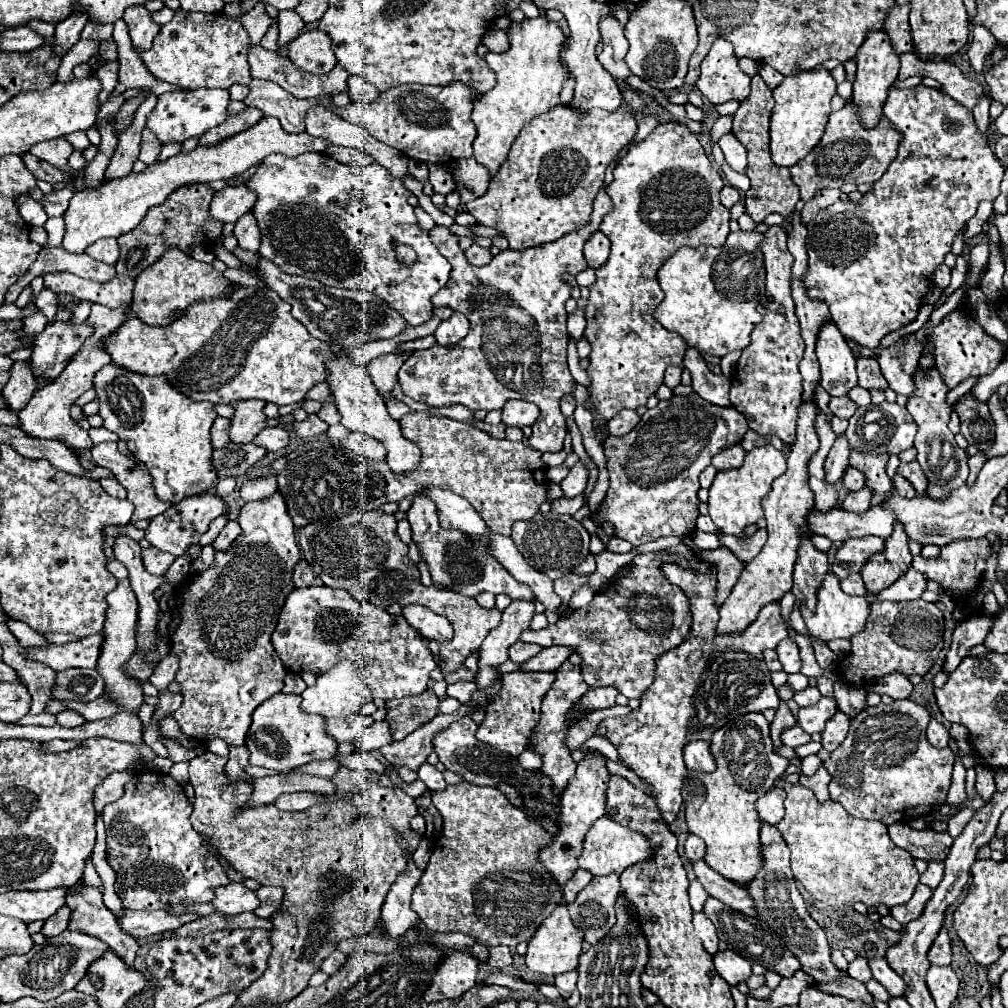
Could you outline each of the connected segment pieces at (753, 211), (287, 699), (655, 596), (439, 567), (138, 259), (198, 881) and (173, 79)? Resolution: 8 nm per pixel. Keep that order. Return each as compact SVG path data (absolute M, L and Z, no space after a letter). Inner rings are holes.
M759 74L753 76L751 84L751 98L745 100L739 110L733 116L733 128L731 134L745 146L747 150L747 168L745 174L751 180L751 188L745 196L745 212L757 222L765 222L765 218L773 212L781 216L789 216L795 210L795 204L799 202L799 188L793 184L789 168L779 168L773 164L769 154L769 116L773 110L773 96L771 88L761 80Z
M275 694L265 700L253 712L253 722L247 732L245 746L249 748L249 764L273 768L277 772L291 772L313 760L329 760L337 754L337 742L325 732L325 720L315 714L307 714L299 708L301 696Z
M651 552L651 554L639 554L633 558L633 562L627 566L629 574L613 578L605 588L601 588L593 602L581 610L575 610L569 618L559 620L555 624L549 624L543 630L527 630L521 634L519 640L531 640L535 644L547 646L571 646L577 650L577 654L583 658L581 672L589 686L613 686L619 694L627 698L639 698L655 680L655 660L673 648L677 648L691 630L691 610L689 610L689 598L681 592L679 586L669 584L669 580L661 574L661 568L665 562L679 564L681 568L693 568L695 572L709 572L707 562L699 558L699 554L693 554L691 558L683 558L681 554L671 552Z
M415 496L413 506L407 512L407 520L413 530L413 544L419 548L421 560L429 566L431 580L435 586L441 588L451 588L461 592L463 596L479 596L481 592L491 592L491 594L507 594L511 600L533 600L531 590L523 584L519 584L493 556L487 554L489 550L489 538L479 536L479 538L469 538L463 532L447 530L441 528L439 516L435 512L435 504L427 498Z
M187 184L171 192L163 204L151 208L135 230L117 238L121 248L121 258L115 264L117 274L137 278L147 266L157 262L171 246L177 246L185 254L191 254L191 246L215 244L215 240L223 232L223 222L215 220L209 214L213 194L215 190L209 184Z
M141 772L125 784L125 794L105 806L107 862L123 886L119 898L129 910L161 910L211 902L217 886L227 886L229 878L201 842L189 822L191 804L181 784L169 774Z
M175 10L171 22L161 26L153 40L153 48L141 54L147 70L161 78L163 82L177 84L187 90L195 88L231 88L233 84L247 86L251 82L247 68L249 54L249 34L239 18L229 18L225 14L201 14Z

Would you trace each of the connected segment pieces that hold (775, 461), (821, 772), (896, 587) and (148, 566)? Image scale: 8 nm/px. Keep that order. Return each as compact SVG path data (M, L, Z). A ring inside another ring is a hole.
M771 444L753 448L747 456L741 468L731 472L719 472L709 488L709 516L713 524L723 534L731 534L737 538L747 538L745 528L755 524L759 518L763 518L761 500L767 492L771 492L771 484L775 478L779 478L785 472L785 456L775 450Z
M821 766L813 776L801 774L801 784L803 784L805 788L813 790L819 802L827 802L827 800L829 800L829 792L827 792L829 782L831 782L831 774L827 772L825 766Z
M909 568L903 580L897 580L891 588L885 588L877 598L879 600L919 600L921 594L927 590L927 576L921 572L915 572L915 568Z
M147 548L141 552L141 558L143 558L143 564L145 564L145 570L155 574L155 576L163 576L167 572L167 568L173 564L175 556L171 554L165 554L165 552L159 552L157 548Z

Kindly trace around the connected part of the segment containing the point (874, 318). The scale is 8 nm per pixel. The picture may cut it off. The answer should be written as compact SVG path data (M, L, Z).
M923 84L915 88L893 86L883 104L883 114L903 132L899 154L881 180L877 180L859 202L837 200L807 224L809 236L805 248L809 254L809 268L801 278L807 296L831 308L831 316L841 334L871 350L877 348L881 338L889 332L917 318L921 298L933 288L933 272L951 252L953 240L965 228L965 222L975 216L979 202L993 202L999 196L999 184L1005 172L1005 166L989 148L987 136L979 132L971 110L941 90Z

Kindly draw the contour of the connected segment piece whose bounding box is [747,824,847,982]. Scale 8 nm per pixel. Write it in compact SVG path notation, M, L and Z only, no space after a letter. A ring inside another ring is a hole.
M763 824L763 828L761 828L761 850L763 850L765 868L747 886L747 890L751 892L751 898L755 900L755 904L759 908L761 920L767 922L781 938L785 938L787 948L791 948L791 952L795 952L795 956L799 958L803 972L813 976L815 982L831 982L831 980L847 978L845 972L841 972L833 966L831 950L827 946L825 932L807 912L805 900L801 898L801 894L797 890L795 878L793 878L793 872L791 872L791 866L789 866L789 848L783 844L783 838L781 838L781 834L775 826Z

